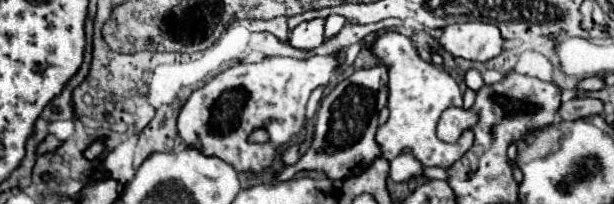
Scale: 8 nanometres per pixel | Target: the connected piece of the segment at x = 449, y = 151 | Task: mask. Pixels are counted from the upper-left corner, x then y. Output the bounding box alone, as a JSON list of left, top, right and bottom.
[372,32,474,168]

